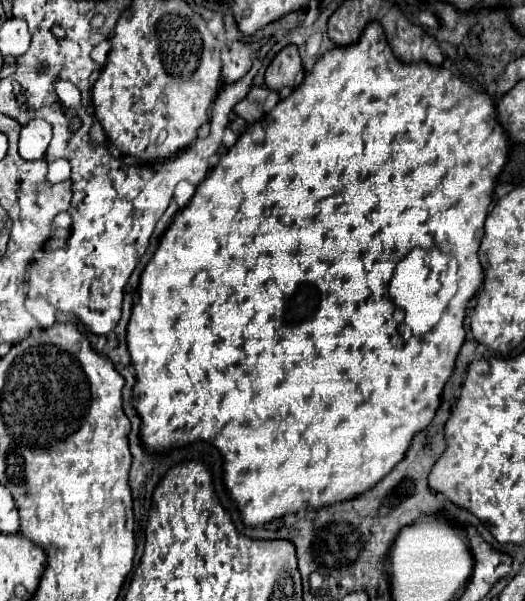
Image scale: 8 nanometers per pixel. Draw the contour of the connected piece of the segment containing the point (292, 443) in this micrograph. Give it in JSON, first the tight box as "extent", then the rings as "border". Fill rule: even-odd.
{"extent":[128,23,508,527],"border":[[[370,23],[366,25],[366,29],[362,31],[362,37],[358,43],[354,45],[348,45],[348,47],[334,47],[332,51],[328,51],[316,65],[314,69],[304,77],[302,85],[298,89],[292,91],[290,97],[282,99],[270,113],[266,113],[260,121],[252,123],[240,137],[238,141],[228,149],[226,155],[222,155],[222,159],[218,161],[218,165],[210,171],[210,175],[196,187],[196,193],[194,197],[190,199],[190,203],[176,213],[174,217],[174,223],[170,225],[170,229],[164,233],[164,237],[160,239],[160,245],[154,253],[154,257],[150,259],[150,263],[146,265],[142,277],[140,277],[140,287],[138,287],[138,303],[132,307],[132,317],[130,317],[130,323],[128,323],[128,351],[130,351],[130,359],[132,359],[132,367],[138,375],[136,379],[136,385],[134,385],[134,395],[132,395],[132,405],[136,409],[136,413],[140,415],[142,419],[142,425],[140,425],[140,439],[144,443],[144,447],[150,451],[150,453],[162,453],[162,451],[168,451],[172,447],[184,447],[184,445],[190,445],[194,441],[208,441],[212,443],[220,453],[222,453],[222,459],[224,459],[224,485],[232,497],[232,501],[238,505],[238,511],[242,515],[242,521],[246,527],[258,527],[258,525],[266,525],[274,519],[280,519],[284,515],[290,515],[290,513],[298,513],[300,509],[320,509],[320,507],[326,507],[326,505],[334,505],[334,503],[340,503],[340,501],[348,501],[348,499],[354,499],[358,495],[362,495],[366,489],[372,489],[382,477],[386,477],[386,473],[390,473],[390,469],[394,469],[394,465],[398,461],[402,461],[402,457],[406,455],[406,449],[410,447],[410,441],[414,439],[416,433],[420,433],[422,429],[426,429],[434,415],[436,415],[436,409],[440,405],[440,393],[442,393],[442,387],[444,383],[448,381],[448,377],[452,375],[452,369],[454,369],[454,361],[456,361],[456,355],[464,343],[464,311],[466,311],[466,305],[468,301],[472,299],[472,295],[476,293],[476,289],[482,285],[484,277],[482,277],[482,267],[480,267],[480,261],[478,261],[478,245],[484,237],[484,219],[486,219],[486,213],[488,213],[488,207],[492,203],[492,193],[494,193],[494,177],[500,173],[500,169],[504,167],[506,163],[506,157],[508,157],[508,135],[504,131],[504,127],[498,123],[496,119],[496,109],[494,109],[494,101],[490,95],[474,89],[474,85],[468,85],[466,81],[458,79],[452,75],[452,71],[444,69],[444,67],[434,67],[434,65],[428,65],[428,63],[402,63],[394,57],[392,49],[388,47],[386,43],[386,37],[384,37],[384,31],[378,23]],[[430,245],[438,245],[444,253],[452,253],[456,255],[458,259],[458,293],[454,295],[454,299],[450,301],[446,313],[442,315],[442,319],[438,321],[438,325],[430,331],[430,333],[424,333],[422,337],[412,337],[410,341],[402,341],[400,333],[398,333],[398,327],[402,323],[402,317],[404,313],[388,299],[388,281],[392,277],[392,271],[396,267],[398,261],[402,261],[402,257],[414,249],[414,247],[430,247]]]}

